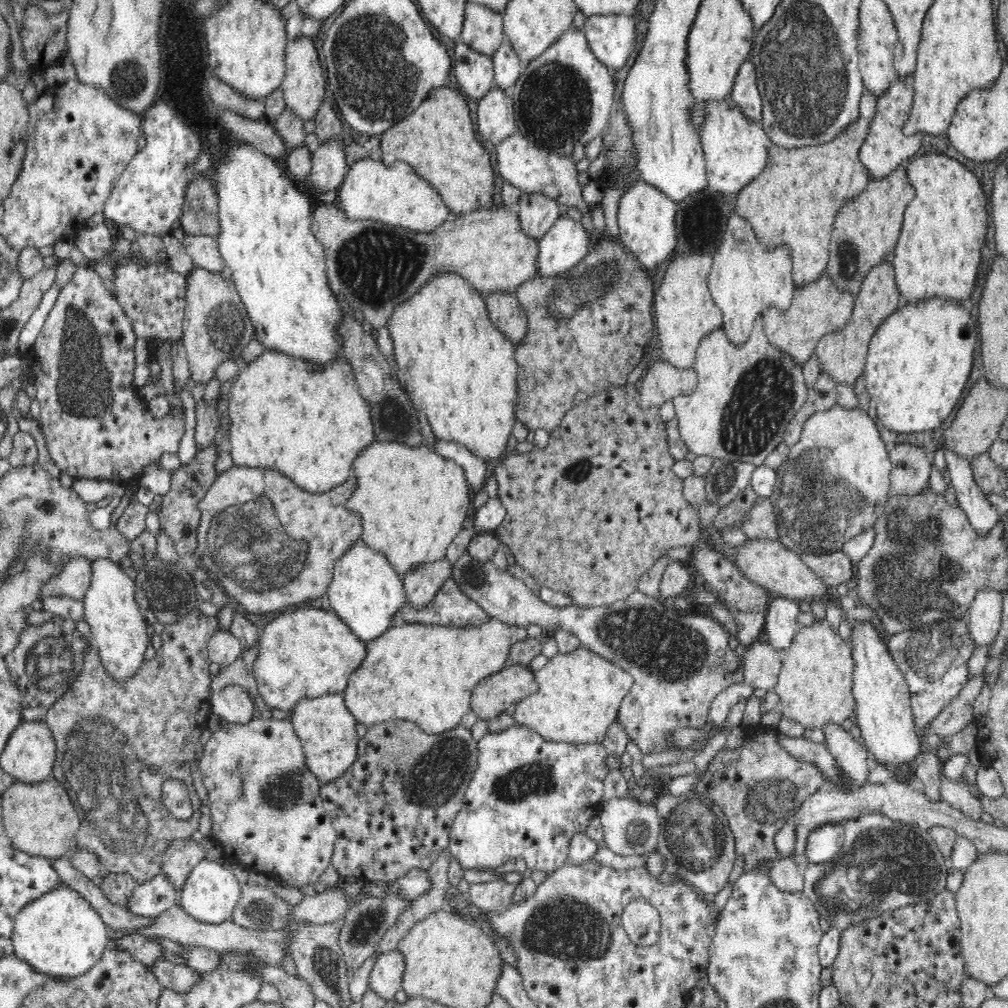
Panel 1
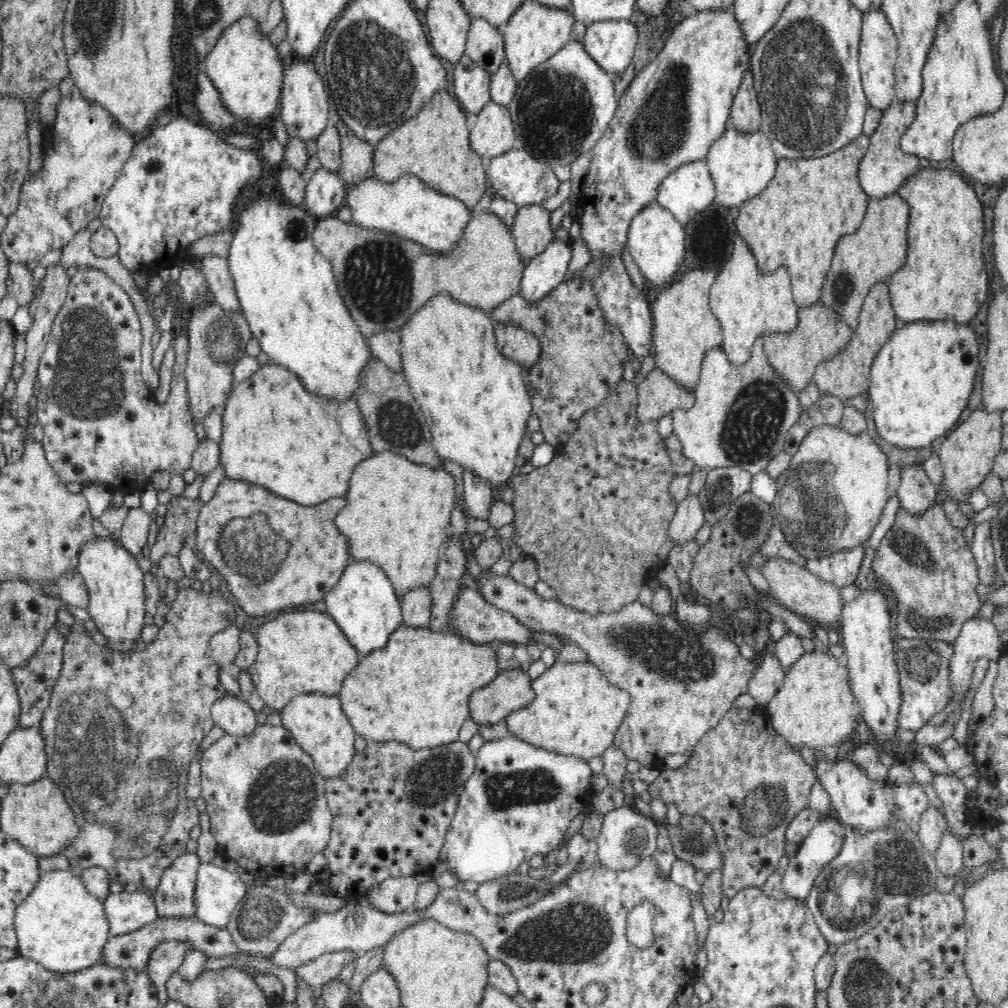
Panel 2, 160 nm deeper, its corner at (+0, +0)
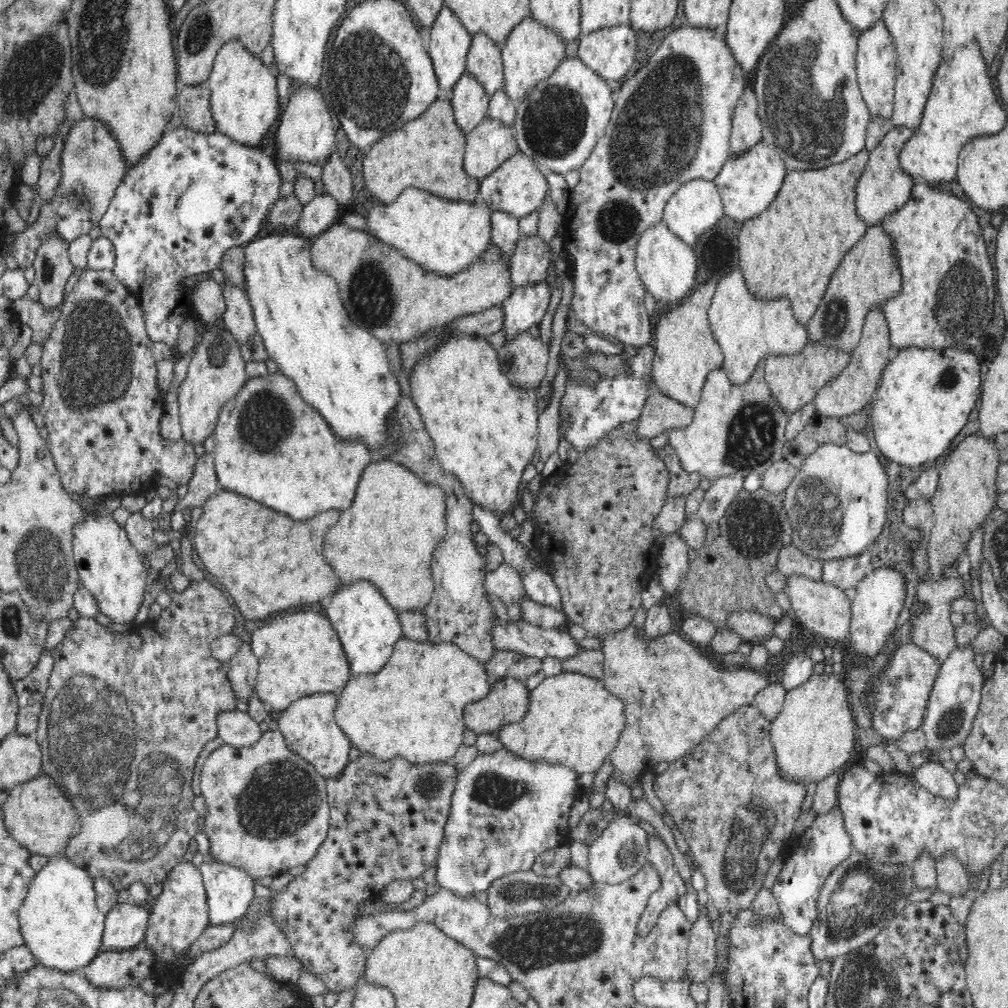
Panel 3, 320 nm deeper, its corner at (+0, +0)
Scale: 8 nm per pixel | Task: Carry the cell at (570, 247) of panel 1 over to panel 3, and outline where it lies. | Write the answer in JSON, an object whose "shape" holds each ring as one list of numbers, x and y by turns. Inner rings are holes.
{"shape":[[545,279,532,286,515,288,502,303,505,342,512,340,516,334,538,327,551,299,552,290]]}

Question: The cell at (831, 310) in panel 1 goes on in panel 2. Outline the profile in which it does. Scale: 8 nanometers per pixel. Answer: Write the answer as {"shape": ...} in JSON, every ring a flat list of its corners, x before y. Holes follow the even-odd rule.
{"shape":[[823,302,810,304,806,308,797,308,798,326,790,332,780,334,764,334,764,352,772,368,789,384,792,390,799,393,813,380,816,366,840,350,850,342,853,330,839,318,835,312,829,310]]}

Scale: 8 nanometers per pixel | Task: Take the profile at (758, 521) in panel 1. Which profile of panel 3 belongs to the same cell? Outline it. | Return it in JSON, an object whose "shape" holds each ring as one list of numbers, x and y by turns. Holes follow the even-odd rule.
{"shape":[[794,544,786,546,778,556,778,571,786,577,790,574,801,574,814,580,822,581,823,562,812,561,811,557,805,556]]}

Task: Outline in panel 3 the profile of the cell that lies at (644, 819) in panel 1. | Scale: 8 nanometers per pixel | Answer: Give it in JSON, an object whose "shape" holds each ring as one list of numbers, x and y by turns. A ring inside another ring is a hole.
{"shape":[[626,815,611,820,600,836,589,846,587,871,595,882,620,883,634,876,647,862,649,833]]}

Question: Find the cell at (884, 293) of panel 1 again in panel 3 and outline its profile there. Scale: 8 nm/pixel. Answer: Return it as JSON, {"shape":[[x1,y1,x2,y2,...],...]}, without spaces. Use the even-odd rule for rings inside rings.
{"shape":[[874,306,864,320,864,326,858,346,850,354,850,362,846,368,824,388,816,394,815,410,817,415,829,416,830,418,844,418,850,414,856,414,862,408,868,407,874,399,875,392,882,378,882,370,890,358,889,328,883,313,883,306]]}

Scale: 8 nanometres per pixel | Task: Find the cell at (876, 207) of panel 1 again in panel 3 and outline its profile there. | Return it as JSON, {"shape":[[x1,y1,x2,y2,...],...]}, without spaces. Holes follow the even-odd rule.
{"shape":[[881,224,868,225,862,240,846,252,834,270,825,296,806,325,807,338,821,342,828,348,841,348,850,355,860,342,866,314,874,306,884,306,886,300,900,294,901,272,897,266,892,239,884,232]]}

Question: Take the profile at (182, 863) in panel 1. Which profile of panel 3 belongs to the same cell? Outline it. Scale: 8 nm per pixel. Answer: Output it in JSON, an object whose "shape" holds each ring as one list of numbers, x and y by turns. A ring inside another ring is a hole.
{"shape":[[179,862,161,882,163,891,153,900,152,912,142,941,153,952,153,977,158,979,160,985,171,987,178,982,178,978,194,960,184,959,182,954,196,942,196,938,203,934,209,925,208,903,201,872,192,862]]}

